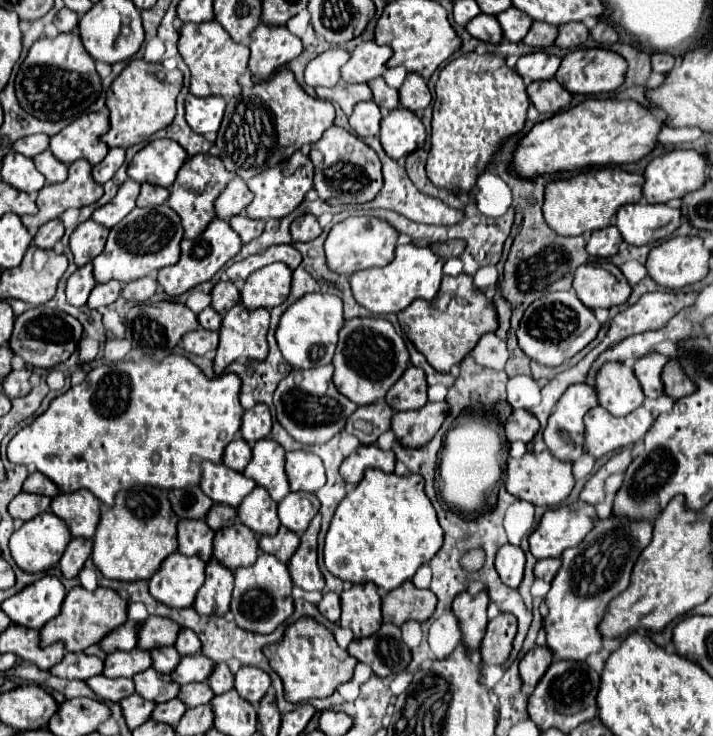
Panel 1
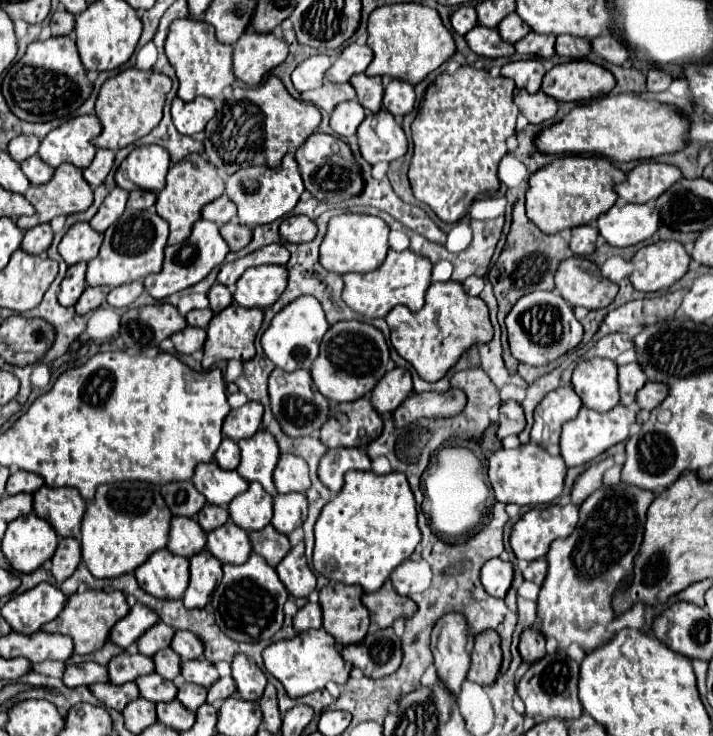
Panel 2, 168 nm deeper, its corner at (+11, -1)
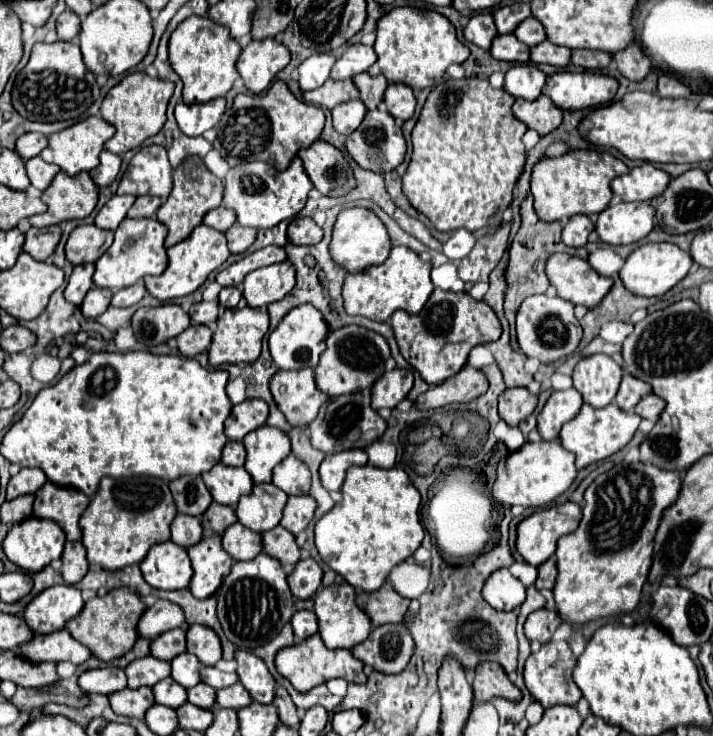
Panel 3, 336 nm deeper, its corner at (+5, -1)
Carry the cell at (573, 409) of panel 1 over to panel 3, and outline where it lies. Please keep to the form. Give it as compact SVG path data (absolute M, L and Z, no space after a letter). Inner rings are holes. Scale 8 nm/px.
M574 389L554 391L538 415L538 427L536 429L542 435L542 439L546 439L546 441L558 439L560 427L580 411L582 403L584 403L582 397Z

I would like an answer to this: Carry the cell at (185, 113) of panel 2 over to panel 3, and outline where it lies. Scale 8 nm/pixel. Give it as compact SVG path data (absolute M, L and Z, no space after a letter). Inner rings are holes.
M216 97L208 103L194 103L194 105L178 103L176 105L176 121L184 135L198 137L206 129L212 129L220 121L224 109L226 109L224 97Z

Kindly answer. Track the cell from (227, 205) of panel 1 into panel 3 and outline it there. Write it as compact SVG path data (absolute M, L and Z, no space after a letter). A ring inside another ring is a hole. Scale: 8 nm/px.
M216 207L216 209L212 209L212 211L208 211L204 215L204 225L212 227L216 231L222 231L222 233L228 231L234 223L236 223L234 213L230 209L226 209L226 207Z

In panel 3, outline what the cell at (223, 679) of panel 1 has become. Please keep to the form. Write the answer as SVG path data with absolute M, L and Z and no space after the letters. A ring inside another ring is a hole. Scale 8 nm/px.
M236 683L234 687L220 689L216 693L216 701L218 701L218 705L222 709L234 709L234 711L238 711L242 707L248 707L252 703L252 697L250 697L250 693L240 683Z

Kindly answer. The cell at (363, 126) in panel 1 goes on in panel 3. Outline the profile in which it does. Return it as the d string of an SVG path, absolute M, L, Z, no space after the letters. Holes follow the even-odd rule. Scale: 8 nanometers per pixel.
M360 99L346 101L332 109L334 129L342 135L350 135L350 131L356 131L356 127L362 123L364 115L366 115L366 107Z

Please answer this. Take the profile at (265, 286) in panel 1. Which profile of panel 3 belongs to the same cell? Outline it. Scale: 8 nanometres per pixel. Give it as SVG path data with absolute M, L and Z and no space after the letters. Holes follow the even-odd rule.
M290 261L274 263L252 271L242 283L242 295L250 307L266 307L286 297L296 285L296 271Z

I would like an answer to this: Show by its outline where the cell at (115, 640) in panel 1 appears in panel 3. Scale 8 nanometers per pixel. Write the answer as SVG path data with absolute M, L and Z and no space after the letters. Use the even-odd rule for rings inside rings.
M158 601L156 605L152 605L144 611L142 621L138 623L138 631L140 631L140 637L146 635L146 637L154 639L170 629L180 627L184 621L186 621L186 617L184 617L182 607L178 607L176 603L170 603L170 601Z

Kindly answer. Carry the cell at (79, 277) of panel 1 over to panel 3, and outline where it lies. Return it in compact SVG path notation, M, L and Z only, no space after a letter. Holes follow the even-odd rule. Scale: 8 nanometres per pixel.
M84 263L84 265L74 267L74 271L72 271L70 279L68 279L68 285L64 289L66 301L70 301L74 305L82 303L84 295L92 287L92 273L94 273L94 263Z

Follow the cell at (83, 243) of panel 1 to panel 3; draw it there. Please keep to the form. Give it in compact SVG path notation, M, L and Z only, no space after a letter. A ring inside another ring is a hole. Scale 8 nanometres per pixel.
M80 225L70 233L66 243L66 259L72 265L94 263L114 239L114 231L98 229L96 225Z

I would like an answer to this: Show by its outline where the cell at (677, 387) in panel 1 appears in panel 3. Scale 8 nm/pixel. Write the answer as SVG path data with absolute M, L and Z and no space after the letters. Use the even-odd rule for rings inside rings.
M650 393L650 395L646 395L646 397L634 407L634 413L656 423L658 417L660 417L660 413L662 413L662 409L664 409L662 399L658 399L654 393Z

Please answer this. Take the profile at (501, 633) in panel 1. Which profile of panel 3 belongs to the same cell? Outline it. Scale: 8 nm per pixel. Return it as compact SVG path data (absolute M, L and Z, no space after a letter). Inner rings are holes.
M480 663L476 669L476 677L474 677L472 687L474 687L474 699L478 703L490 701L492 697L504 697L508 701L522 699L520 689L508 681L506 673L496 663Z

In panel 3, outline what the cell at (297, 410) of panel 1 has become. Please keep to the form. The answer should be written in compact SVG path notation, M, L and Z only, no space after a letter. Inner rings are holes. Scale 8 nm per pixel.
M310 367L276 371L270 379L270 391L278 409L294 427L308 427L314 415L318 415L318 409L326 403L326 395L318 391Z

